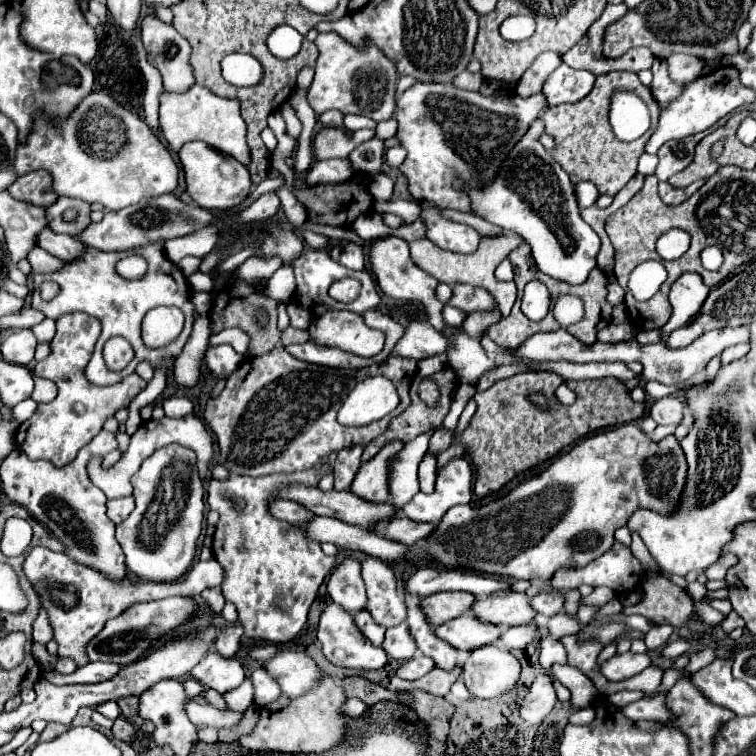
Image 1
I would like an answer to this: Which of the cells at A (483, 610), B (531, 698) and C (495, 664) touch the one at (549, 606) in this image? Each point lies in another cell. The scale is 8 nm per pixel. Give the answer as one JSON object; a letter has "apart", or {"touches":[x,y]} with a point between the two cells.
{"A":{"touches":[531,606]},"B":"apart","C":"apart"}

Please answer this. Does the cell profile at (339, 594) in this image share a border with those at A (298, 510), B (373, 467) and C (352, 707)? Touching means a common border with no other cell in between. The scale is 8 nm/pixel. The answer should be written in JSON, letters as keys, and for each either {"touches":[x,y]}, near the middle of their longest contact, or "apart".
{"A":"apart","B":"apart","C":"apart"}

